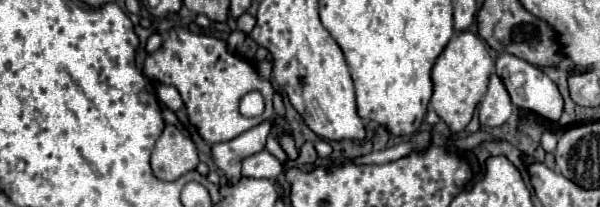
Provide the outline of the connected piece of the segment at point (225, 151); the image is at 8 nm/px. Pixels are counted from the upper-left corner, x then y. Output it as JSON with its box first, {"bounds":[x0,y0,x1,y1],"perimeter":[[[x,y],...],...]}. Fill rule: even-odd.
{"bounds":[212,119,274,183],"perimeter":[[[274,119],[264,121],[264,123],[244,131],[244,135],[238,135],[236,139],[230,139],[228,143],[212,145],[214,163],[218,165],[218,169],[224,171],[224,175],[228,177],[230,183],[240,181],[240,177],[242,177],[240,165],[242,165],[244,157],[266,149],[266,137],[270,135],[272,127],[274,127]]]}

